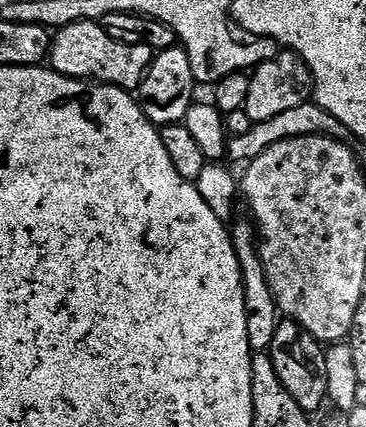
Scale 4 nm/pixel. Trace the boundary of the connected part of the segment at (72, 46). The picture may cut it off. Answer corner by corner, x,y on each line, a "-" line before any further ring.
81,20
53,33
48,60
54,71
65,76
96,84
111,84
127,90
138,90
155,55
154,49
143,44
116,42
116,38
112,38
102,29
101,23

